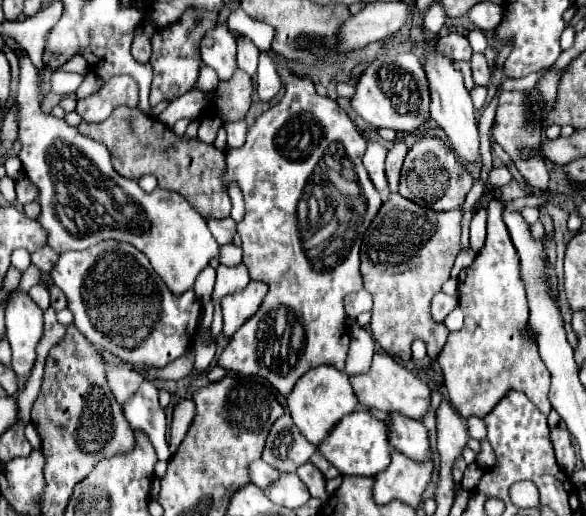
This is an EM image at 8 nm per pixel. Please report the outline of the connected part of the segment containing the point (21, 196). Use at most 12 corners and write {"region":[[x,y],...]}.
{"region":[[28,177],[16,179],[16,201],[36,201],[36,185]]}

